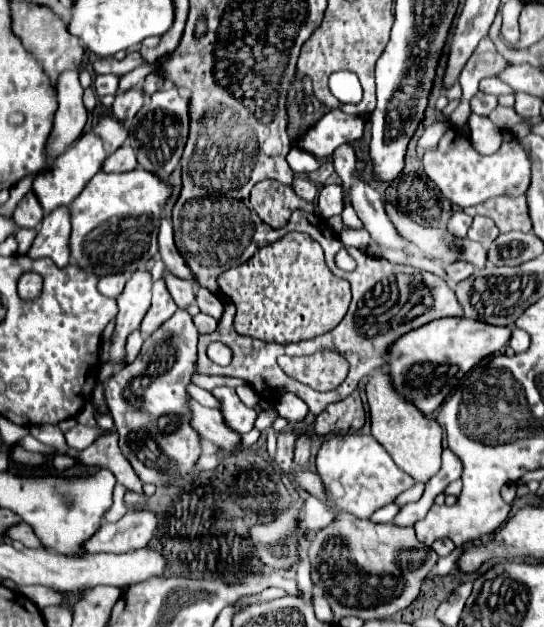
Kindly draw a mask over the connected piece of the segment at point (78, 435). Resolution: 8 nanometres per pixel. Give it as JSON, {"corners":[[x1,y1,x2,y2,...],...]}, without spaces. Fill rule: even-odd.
{"corners":[[76,424,72,430,66,430,64,432,64,438,66,438,66,444,70,448,76,448,76,450,84,450,88,448,100,434,102,430,100,428,88,428,88,426,82,426,82,424]]}

